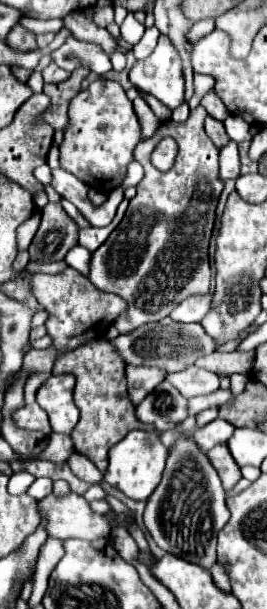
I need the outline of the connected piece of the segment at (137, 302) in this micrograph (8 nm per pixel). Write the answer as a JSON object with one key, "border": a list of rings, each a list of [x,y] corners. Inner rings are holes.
{"border":[[[199,105],[199,107],[191,109],[189,119],[185,123],[175,123],[169,119],[159,125],[159,129],[153,133],[153,137],[141,141],[135,147],[135,159],[143,165],[145,177],[137,185],[137,195],[129,201],[123,221],[109,235],[109,239],[93,253],[89,281],[101,291],[119,295],[127,303],[127,309],[113,321],[113,325],[117,327],[117,331],[121,335],[129,333],[149,321],[161,321],[183,299],[193,297],[193,295],[205,295],[205,291],[209,291],[211,269],[209,269],[207,249],[209,249],[209,239],[211,239],[211,231],[213,231],[217,199],[223,191],[223,181],[219,177],[219,149],[213,145],[213,141],[207,137],[205,129],[203,129],[205,117],[207,117],[207,111]],[[163,137],[173,137],[179,145],[175,165],[167,173],[157,171],[149,161],[151,151]]]}

